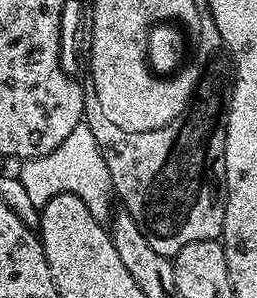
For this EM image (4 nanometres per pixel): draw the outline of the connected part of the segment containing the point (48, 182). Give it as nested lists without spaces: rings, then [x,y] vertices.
[[[86,121],[79,122],[53,152],[49,152],[40,158],[29,158],[22,163],[17,170],[17,176],[21,184],[25,184],[25,193],[33,204],[42,208],[53,196],[72,194],[77,196],[93,212],[98,222],[106,223],[112,217],[111,202],[113,203],[113,191],[109,168],[105,164],[105,156],[101,156],[101,148],[93,136],[93,132],[87,126]]]

